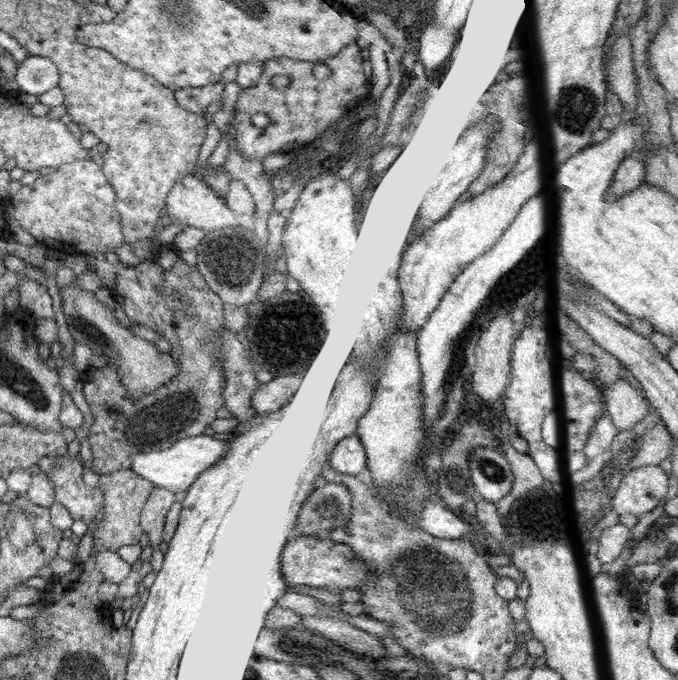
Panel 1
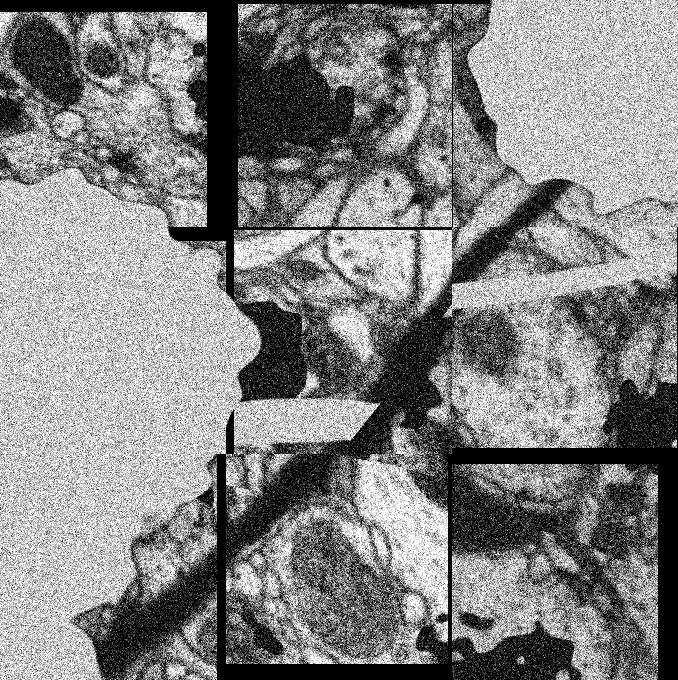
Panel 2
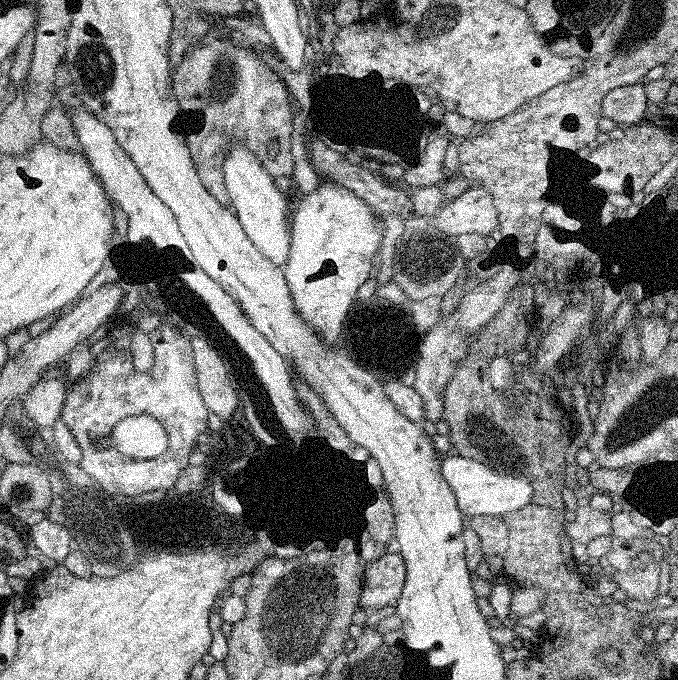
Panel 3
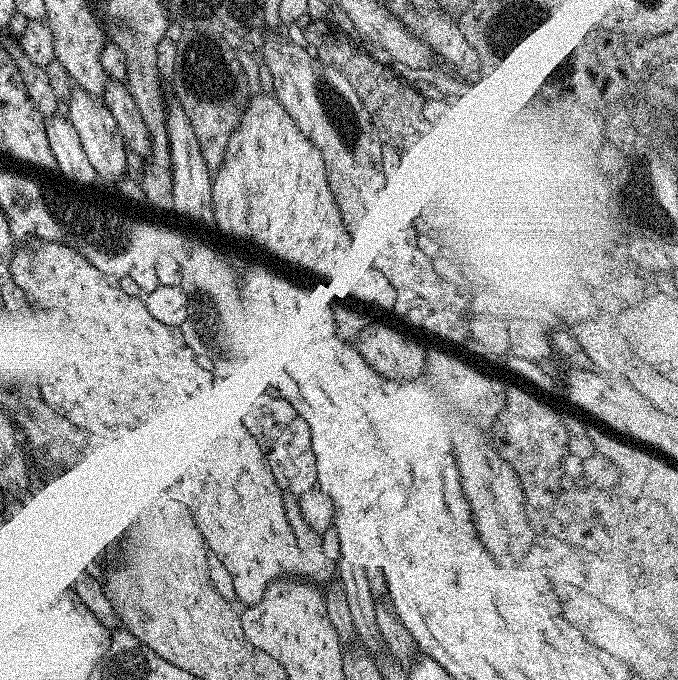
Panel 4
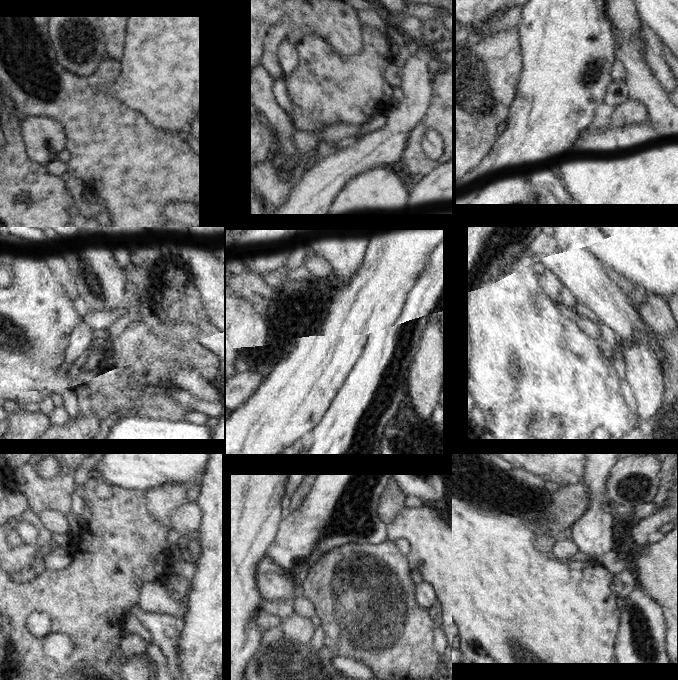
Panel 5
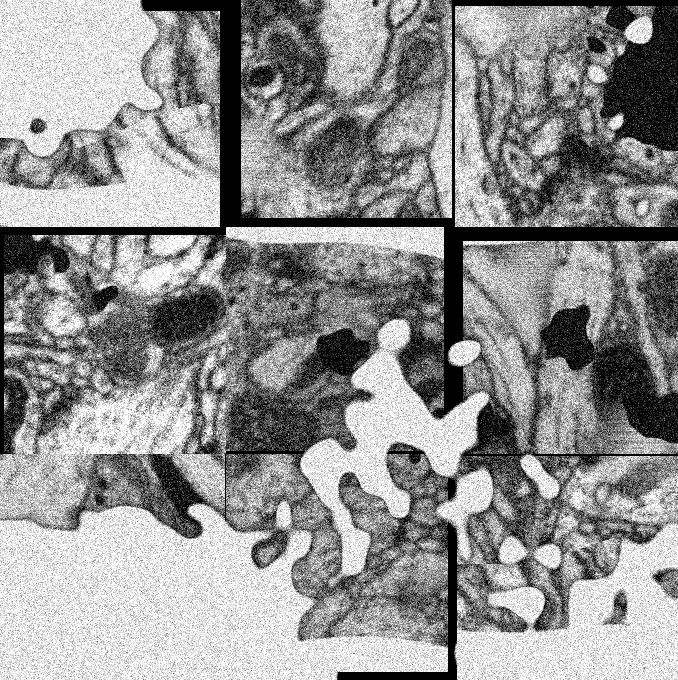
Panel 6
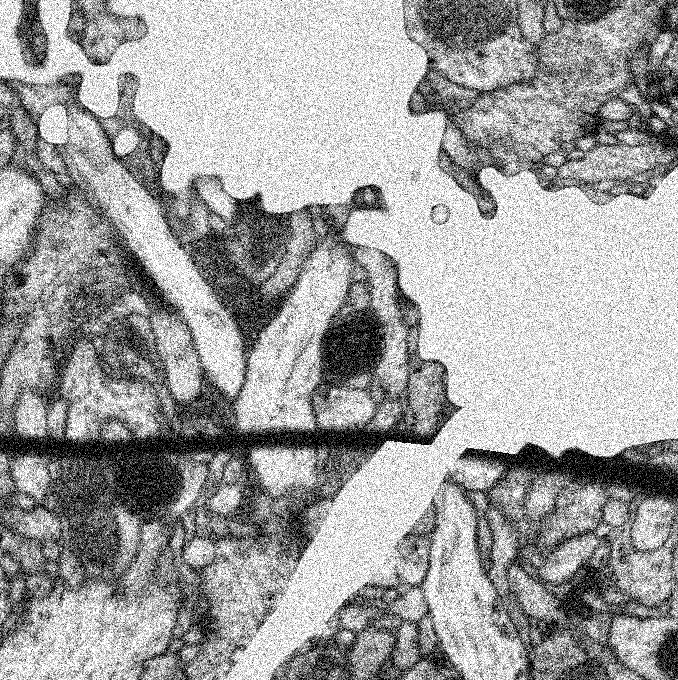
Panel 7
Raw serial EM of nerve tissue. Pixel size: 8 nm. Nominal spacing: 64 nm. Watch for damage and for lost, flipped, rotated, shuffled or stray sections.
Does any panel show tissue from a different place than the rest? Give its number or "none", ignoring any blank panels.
4

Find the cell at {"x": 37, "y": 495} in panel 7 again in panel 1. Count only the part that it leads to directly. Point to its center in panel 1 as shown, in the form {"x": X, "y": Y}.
{"x": 642, "y": 489}

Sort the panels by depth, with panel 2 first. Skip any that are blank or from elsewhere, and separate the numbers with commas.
2, 5, 3, 1, 6, 7

